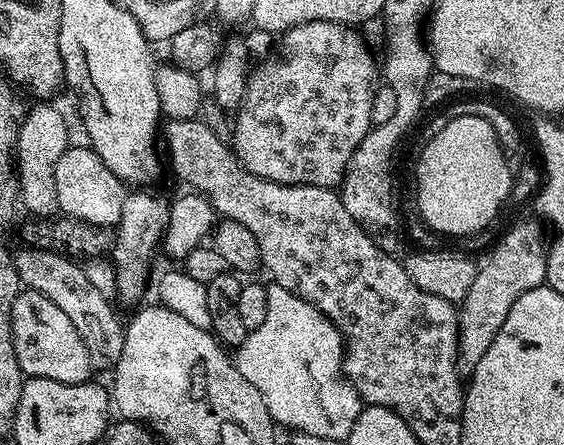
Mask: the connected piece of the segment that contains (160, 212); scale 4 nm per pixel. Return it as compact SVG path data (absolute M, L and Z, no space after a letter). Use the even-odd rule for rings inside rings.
M134 189L127 194L124 209L116 224L118 232L114 235L114 290L117 298L126 303L134 303L146 291L150 279L150 258L154 250L159 250L163 242L165 227L168 225L171 200L165 199L158 189Z

